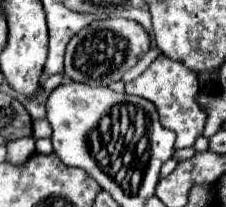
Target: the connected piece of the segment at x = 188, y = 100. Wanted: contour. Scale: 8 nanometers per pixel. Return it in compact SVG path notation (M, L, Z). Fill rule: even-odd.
M161 54L155 62L151 62L151 66L139 78L131 80L129 84L125 84L125 92L127 94L137 94L141 98L147 98L157 106L159 116L161 116L161 124L177 134L175 148L193 146L197 136L203 134L207 116L195 102L195 96L199 92L197 74L191 72L189 68L185 68L181 62L173 62L173 60L169 60L169 58L165 58Z

